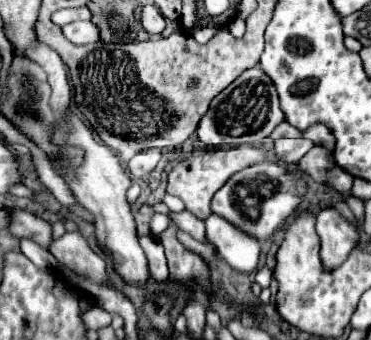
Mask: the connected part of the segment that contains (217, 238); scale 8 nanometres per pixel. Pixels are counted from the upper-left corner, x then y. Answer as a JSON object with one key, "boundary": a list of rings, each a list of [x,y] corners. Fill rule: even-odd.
{"boundary":[[[211,215],[207,221],[207,241],[217,247],[217,253],[223,261],[227,261],[233,269],[241,273],[251,273],[259,265],[261,243],[249,233],[241,233],[229,221],[219,215]]]}

